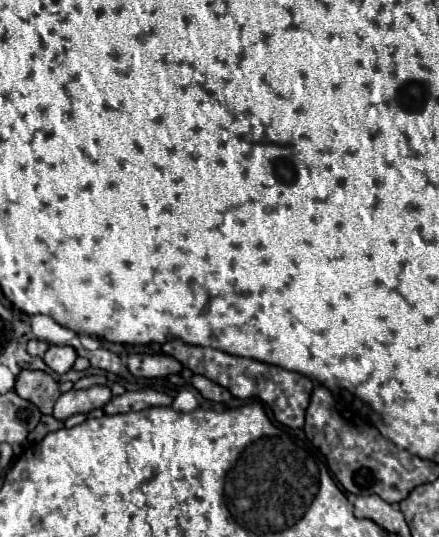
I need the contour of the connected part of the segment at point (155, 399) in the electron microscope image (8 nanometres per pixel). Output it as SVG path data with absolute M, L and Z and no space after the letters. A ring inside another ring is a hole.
M145 389L145 391L125 391L119 397L113 397L105 407L105 415L121 415L121 413L129 413L129 411L141 411L141 409L149 409L149 407L167 407L171 405L171 397L153 389Z

